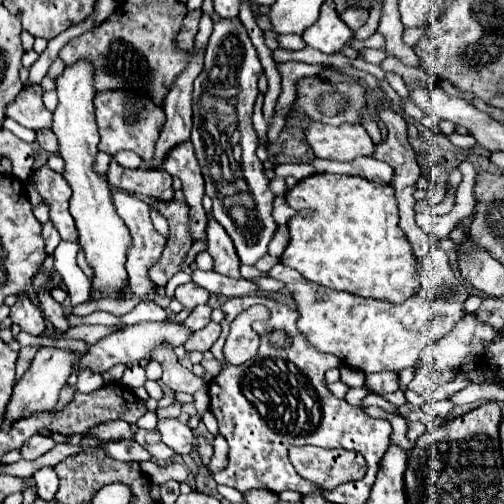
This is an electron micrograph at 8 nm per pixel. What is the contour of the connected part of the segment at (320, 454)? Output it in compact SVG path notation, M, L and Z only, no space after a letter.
M290 446L288 456L300 476L328 490L348 480L360 480L366 474L366 460L358 452L344 448Z

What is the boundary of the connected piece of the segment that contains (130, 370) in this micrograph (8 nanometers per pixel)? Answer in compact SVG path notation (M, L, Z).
M128 366L124 376L122 376L122 384L132 384L132 386L144 386L146 382L146 372L142 366Z

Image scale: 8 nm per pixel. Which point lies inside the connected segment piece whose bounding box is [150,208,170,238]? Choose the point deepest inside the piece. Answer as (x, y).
(157, 219)

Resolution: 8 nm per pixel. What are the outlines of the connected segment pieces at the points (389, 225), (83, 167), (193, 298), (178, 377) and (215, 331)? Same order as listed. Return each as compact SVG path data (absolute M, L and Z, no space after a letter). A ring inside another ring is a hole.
M312 174L300 180L290 192L286 192L286 202L296 214L288 220L290 244L282 254L282 264L298 270L304 278L364 298L380 298L390 302L404 302L420 288L418 260L412 254L410 242L398 226L398 204L392 184L378 184L362 176L344 174ZM302 208L314 210L314 218L302 218L298 212Z
M80 60L78 64L66 68L62 76L56 80L56 92L58 92L58 108L54 112L52 130L58 138L58 154L66 162L64 178L72 188L70 198L70 214L76 220L78 228L78 244L84 250L88 266L94 270L92 276L92 288L98 288L104 298L122 298L122 288L128 288L128 272L126 272L126 260L128 260L128 248L130 248L130 234L124 226L124 220L118 216L114 202L112 202L112 190L106 180L106 176L98 174L94 170L96 154L98 154L98 128L94 118L94 86L92 86L92 64L86 60Z
M188 282L188 284L180 284L178 288L176 288L176 292L174 292L174 300L178 300L184 308L188 308L188 310L194 310L196 306L200 306L200 304L206 304L208 302L208 290L204 290L202 286L198 286L198 284L194 284L194 282Z
M158 348L158 350L152 354L152 358L162 364L162 368L164 368L162 382L168 384L174 392L194 394L196 390L206 390L206 388L208 388L206 378L196 376L192 370L184 368L184 366L178 362L173 348Z
M210 322L206 328L202 328L202 330L194 332L194 336L186 342L186 346L184 346L184 348L186 348L188 352L192 352L192 350L206 352L206 350L210 350L210 348L212 348L212 344L218 340L220 330L222 330L222 326L220 326L220 324Z

